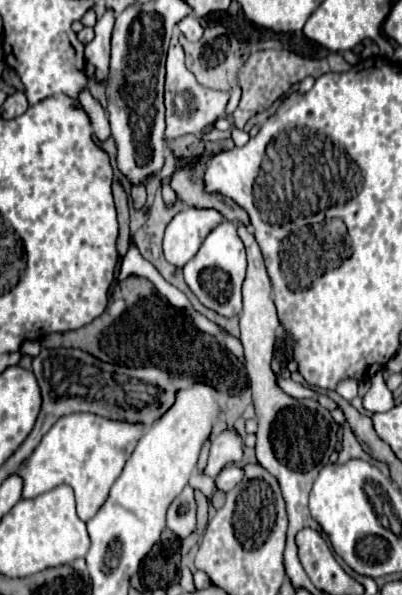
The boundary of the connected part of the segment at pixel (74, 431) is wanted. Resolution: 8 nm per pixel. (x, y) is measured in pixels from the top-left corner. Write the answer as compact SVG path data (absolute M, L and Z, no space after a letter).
M63 416L63 420L57 420L43 436L35 452L19 470L19 476L23 478L23 498L35 498L55 486L69 484L75 492L77 516L87 522L103 506L109 488L119 478L143 430L145 428L139 428L139 424L103 420L101 416Z

